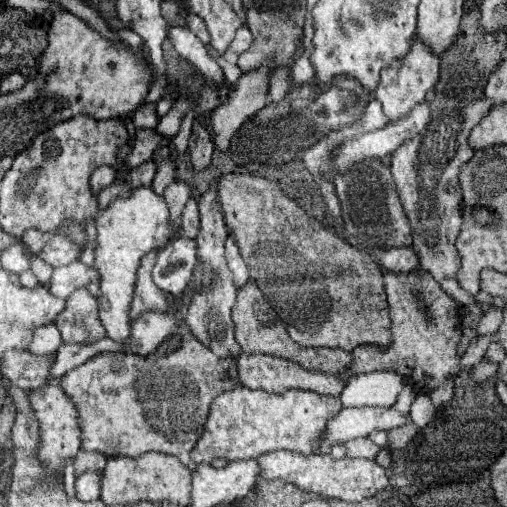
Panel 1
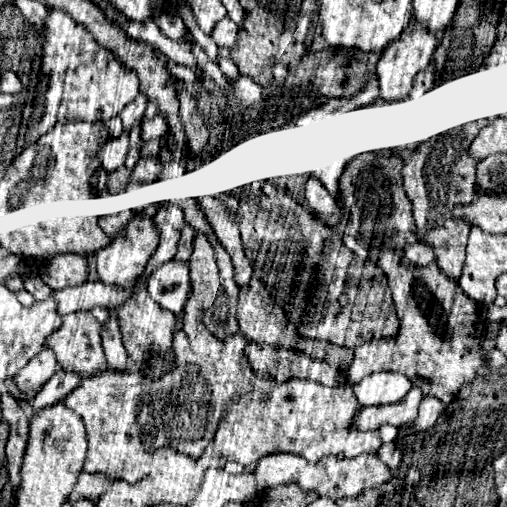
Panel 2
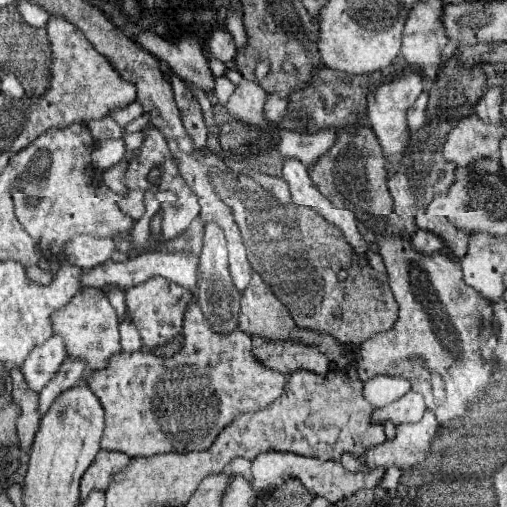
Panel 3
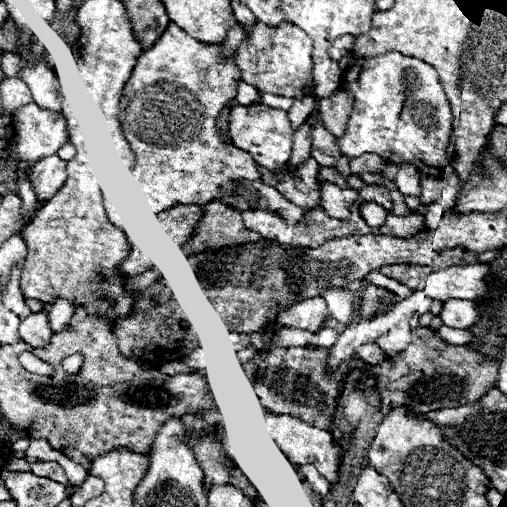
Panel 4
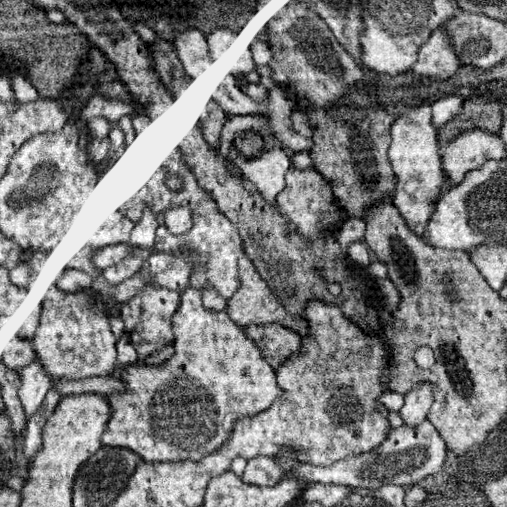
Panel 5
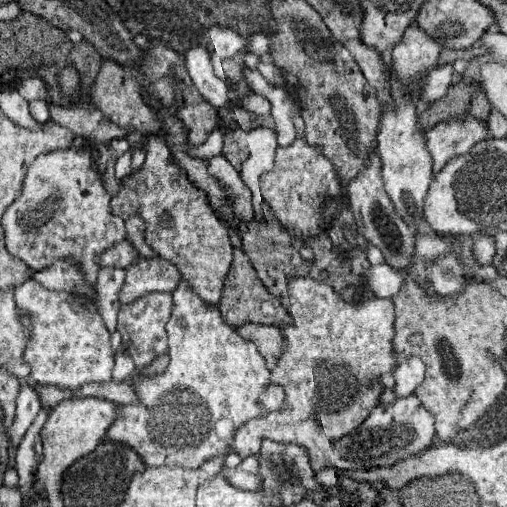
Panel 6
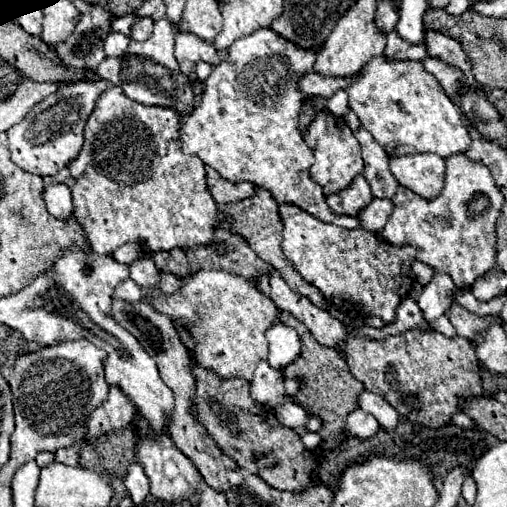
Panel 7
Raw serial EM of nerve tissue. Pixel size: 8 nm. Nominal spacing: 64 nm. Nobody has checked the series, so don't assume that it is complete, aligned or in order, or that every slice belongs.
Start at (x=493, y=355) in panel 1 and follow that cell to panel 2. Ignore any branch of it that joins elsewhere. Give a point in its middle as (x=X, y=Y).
(x=505, y=344)

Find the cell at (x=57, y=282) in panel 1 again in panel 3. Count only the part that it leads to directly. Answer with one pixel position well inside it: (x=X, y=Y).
(x=182, y=268)

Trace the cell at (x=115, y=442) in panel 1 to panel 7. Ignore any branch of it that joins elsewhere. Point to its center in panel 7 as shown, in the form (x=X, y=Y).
(x=245, y=127)

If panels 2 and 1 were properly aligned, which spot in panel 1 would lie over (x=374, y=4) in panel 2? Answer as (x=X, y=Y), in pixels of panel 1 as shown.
(x=373, y=32)

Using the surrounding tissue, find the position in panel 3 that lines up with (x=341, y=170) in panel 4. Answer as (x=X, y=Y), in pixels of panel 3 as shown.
(x=147, y=220)

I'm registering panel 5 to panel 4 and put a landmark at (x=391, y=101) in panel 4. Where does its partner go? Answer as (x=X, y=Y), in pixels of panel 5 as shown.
(x=46, y=200)

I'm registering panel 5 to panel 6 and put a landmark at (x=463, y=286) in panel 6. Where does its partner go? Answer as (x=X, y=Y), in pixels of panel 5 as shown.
(x=471, y=302)

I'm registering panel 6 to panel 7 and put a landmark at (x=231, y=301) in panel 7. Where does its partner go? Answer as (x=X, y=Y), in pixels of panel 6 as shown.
(x=289, y=207)

